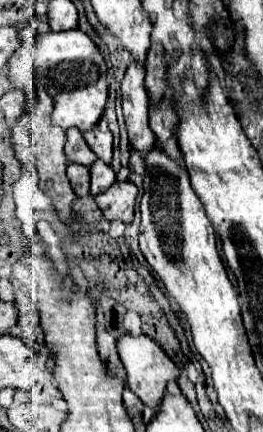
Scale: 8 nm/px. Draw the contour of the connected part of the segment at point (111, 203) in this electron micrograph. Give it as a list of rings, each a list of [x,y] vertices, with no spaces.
[[[122,181],[122,183],[114,183],[108,191],[100,193],[96,197],[96,203],[108,221],[118,219],[128,225],[134,219],[136,195],[138,195],[136,185],[132,181]]]

